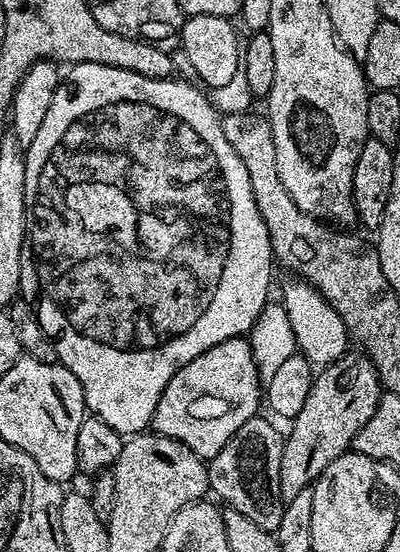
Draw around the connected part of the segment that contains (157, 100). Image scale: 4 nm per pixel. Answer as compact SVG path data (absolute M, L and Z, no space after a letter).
M105 64L71 65L56 88L54 102L50 102L50 110L46 110L46 118L38 130L38 135L34 138L34 142L26 146L26 151L24 152L24 169L26 170L26 234L24 235L24 249L22 250L20 296L26 303L32 305L42 330L54 342L57 361L63 364L66 370L70 370L70 374L74 374L74 378L78 378L78 382L82 386L85 409L91 415L102 418L102 422L106 422L106 426L114 426L114 430L118 430L121 437L124 438L135 436L145 431L151 425L152 415L158 406L158 398L162 398L162 390L166 390L166 382L170 382L170 378L174 378L174 374L178 374L178 370L182 370L182 366L186 366L186 362L190 362L194 358L198 358L198 354L218 346L218 342L229 340L235 336L241 338L247 337L255 326L258 316L262 314L263 308L270 302L268 287L272 284L274 257L272 247L270 246L270 234L266 230L266 222L262 222L262 218L258 214L258 206L254 202L254 190L250 186L250 174L246 174L246 166L242 166L242 158L238 158L238 154L234 154L234 146L230 146L230 142L226 142L221 113L217 112L211 99L205 93L203 96L194 85L187 84L184 80L176 79L159 80L158 78L150 78L137 72L122 70L114 66L106 66Z

